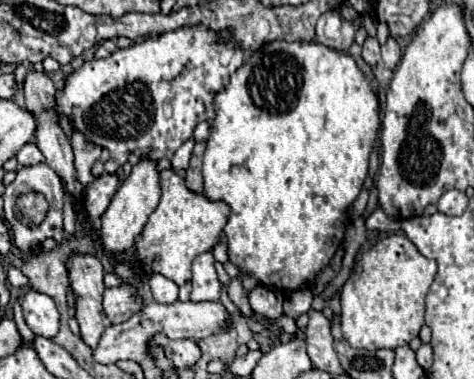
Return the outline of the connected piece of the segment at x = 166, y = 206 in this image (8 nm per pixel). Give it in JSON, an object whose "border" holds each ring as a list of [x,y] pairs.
{"border":[[[172,169],[160,171],[162,197],[156,211],[150,215],[140,241],[136,243],[136,255],[146,263],[152,273],[160,273],[172,279],[178,287],[190,281],[190,263],[204,251],[210,251],[220,241],[222,229],[228,219],[228,205],[222,201],[210,201],[204,195],[192,193],[184,185],[184,177]]]}

